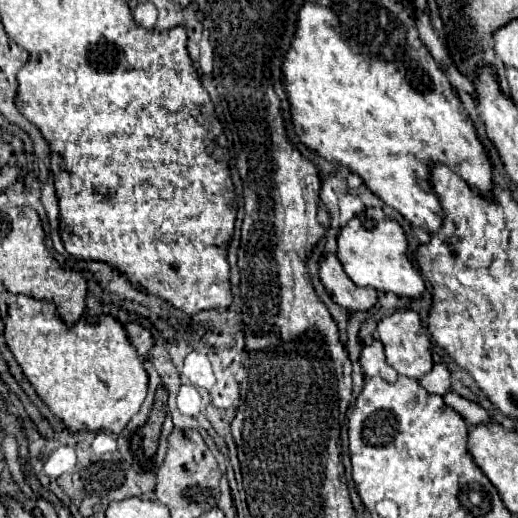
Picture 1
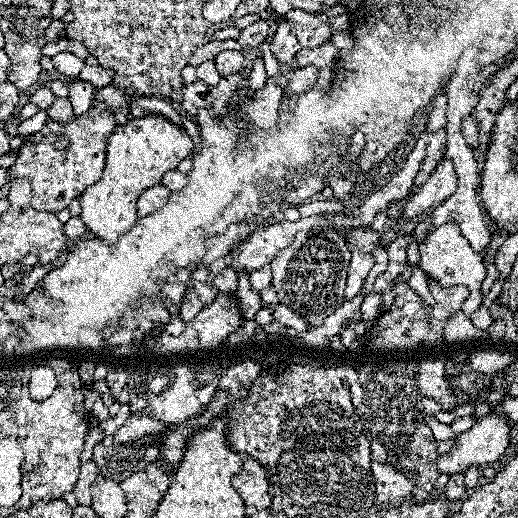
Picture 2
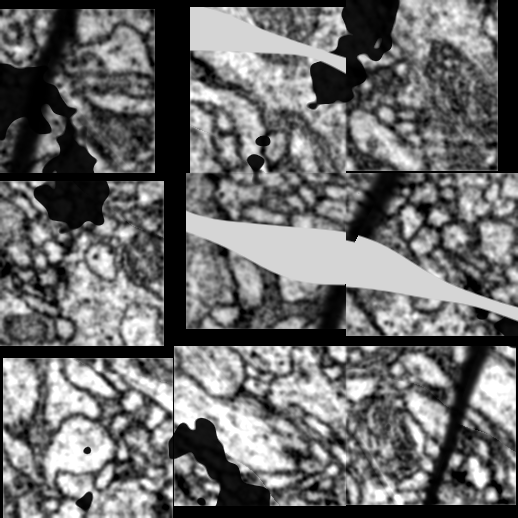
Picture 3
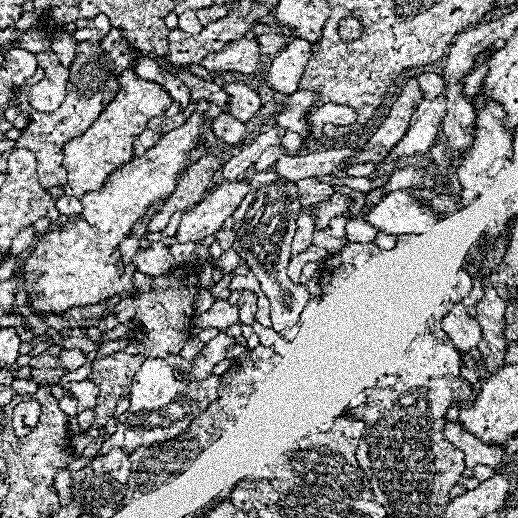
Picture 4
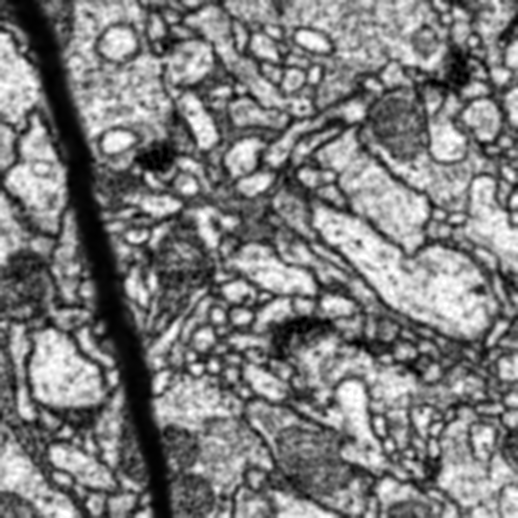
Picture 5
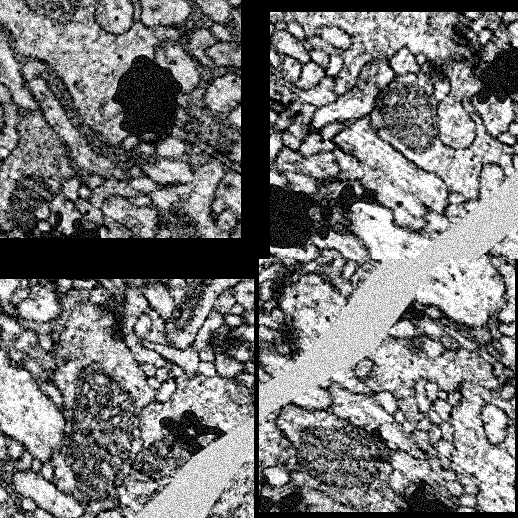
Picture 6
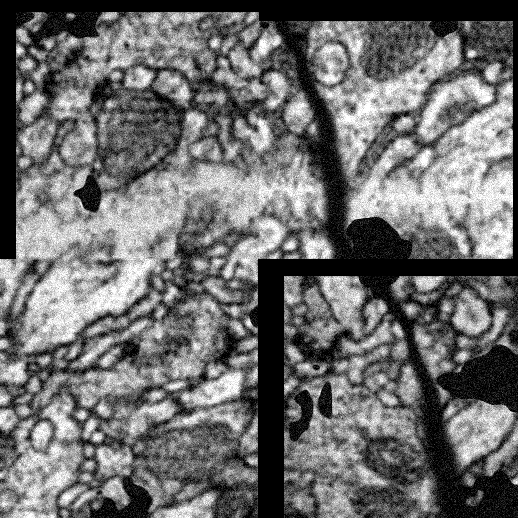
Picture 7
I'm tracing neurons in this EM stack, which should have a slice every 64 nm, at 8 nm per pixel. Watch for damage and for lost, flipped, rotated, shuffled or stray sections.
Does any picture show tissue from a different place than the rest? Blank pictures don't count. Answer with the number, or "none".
1

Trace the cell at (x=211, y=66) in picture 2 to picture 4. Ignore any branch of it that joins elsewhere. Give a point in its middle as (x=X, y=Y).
(x=188, y=23)

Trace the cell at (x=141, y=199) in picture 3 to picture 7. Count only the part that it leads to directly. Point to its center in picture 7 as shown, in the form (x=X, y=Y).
(x=12, y=373)

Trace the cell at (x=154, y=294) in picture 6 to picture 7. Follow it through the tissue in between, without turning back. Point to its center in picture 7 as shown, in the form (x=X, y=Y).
(x=374, y=311)

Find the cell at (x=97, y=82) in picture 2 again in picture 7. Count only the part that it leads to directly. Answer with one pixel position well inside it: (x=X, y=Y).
(x=139, y=79)

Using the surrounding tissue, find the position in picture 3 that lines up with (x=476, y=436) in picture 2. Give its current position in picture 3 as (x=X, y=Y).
(x=376, y=125)

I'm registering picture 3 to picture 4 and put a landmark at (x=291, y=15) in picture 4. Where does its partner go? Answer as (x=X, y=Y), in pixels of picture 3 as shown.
(x=257, y=197)

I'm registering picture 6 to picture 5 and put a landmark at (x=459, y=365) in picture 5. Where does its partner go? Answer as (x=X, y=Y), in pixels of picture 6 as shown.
(x=461, y=343)

